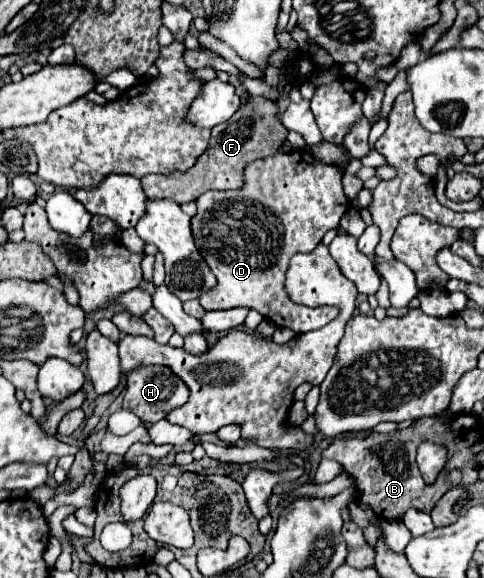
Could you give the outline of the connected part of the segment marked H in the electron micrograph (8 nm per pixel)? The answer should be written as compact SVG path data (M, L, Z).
M160 365L138 367L138 369L130 371L126 377L128 377L128 385L126 385L126 395L124 395L122 407L136 413L144 423L156 423L156 421L164 419L172 409L176 409L184 401L188 401L188 395L190 395L188 385L176 373L172 373L172 369L168 369L168 367L160 367Z

